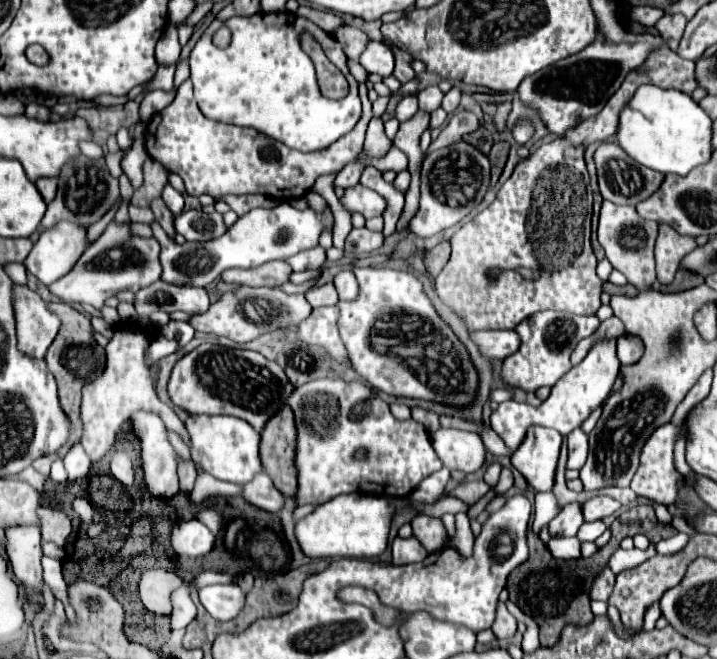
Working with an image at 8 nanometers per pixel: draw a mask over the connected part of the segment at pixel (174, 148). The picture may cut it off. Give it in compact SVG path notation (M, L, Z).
M188 79L180 85L176 99L158 113L158 119L148 123L146 149L152 159L182 177L188 195L198 197L202 193L208 193L212 197L218 197L226 193L262 193L280 201L292 201L296 197L304 197L312 189L316 177L324 173L338 173L346 163L354 161L360 155L366 127L372 119L372 103L368 101L364 83L360 85L360 99L362 117L350 133L322 151L302 153L266 137L256 129L206 119L194 101L192 81Z

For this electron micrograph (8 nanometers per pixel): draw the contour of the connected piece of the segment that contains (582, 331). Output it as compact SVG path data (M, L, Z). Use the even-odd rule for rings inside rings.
M538 311L532 317L524 319L514 331L520 337L520 347L516 353L508 355L500 369L500 379L512 387L522 391L536 391L542 385L552 387L560 377L570 371L570 353L578 345L580 339L590 337L600 325L596 315L580 317L564 311Z

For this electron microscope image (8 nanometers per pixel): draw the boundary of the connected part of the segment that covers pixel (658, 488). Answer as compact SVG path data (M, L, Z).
M666 423L662 427L658 427L646 441L646 445L642 447L640 453L640 465L638 471L630 483L630 489L640 495L640 497L648 497L656 503L662 505L670 505L678 501L678 483L682 483L682 475L674 469L672 463L672 451L674 451L674 437L676 437L678 429L672 423Z

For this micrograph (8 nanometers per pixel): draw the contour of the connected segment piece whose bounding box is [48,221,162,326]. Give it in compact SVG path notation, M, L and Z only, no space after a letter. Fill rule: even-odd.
M114 221L106 227L106 231L84 251L82 259L74 265L74 269L64 275L62 279L54 281L48 289L52 295L56 295L62 303L88 303L94 309L102 311L105 322L114 326L120 322L121 318L116 308L106 306L106 299L114 297L120 291L132 291L136 293L138 289L148 287L150 283L156 283L160 279L160 261L158 261L160 245L158 241L144 239L144 237L134 237L130 235L128 225L116 225Z

